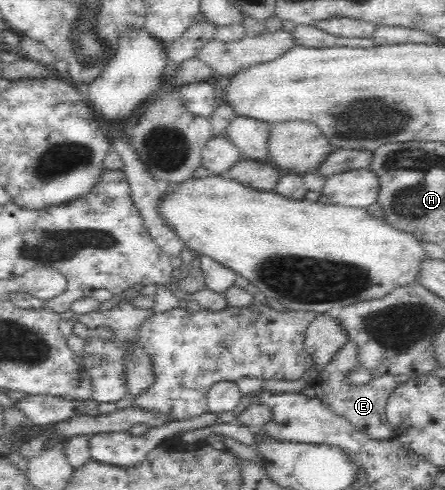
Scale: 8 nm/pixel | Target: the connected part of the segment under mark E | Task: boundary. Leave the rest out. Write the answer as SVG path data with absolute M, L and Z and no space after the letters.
M348 343L337 352L335 358L324 368L319 370L318 376L321 384L315 384L316 398L336 415L345 418L357 431L364 432L373 440L391 439L394 428L386 418L385 409L388 398L396 389L397 384L394 377L387 374L376 379L371 379L367 384L352 386L348 382L348 374L354 371L357 362L357 347L355 343Z

